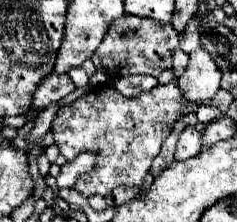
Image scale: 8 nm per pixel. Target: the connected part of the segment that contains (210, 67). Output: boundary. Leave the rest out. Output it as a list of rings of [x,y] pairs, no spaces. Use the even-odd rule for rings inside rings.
[[[197,48],[189,54],[189,66],[185,74],[179,78],[179,88],[185,94],[185,102],[197,102],[205,98],[213,98],[219,90],[221,68],[213,62],[207,50]]]

